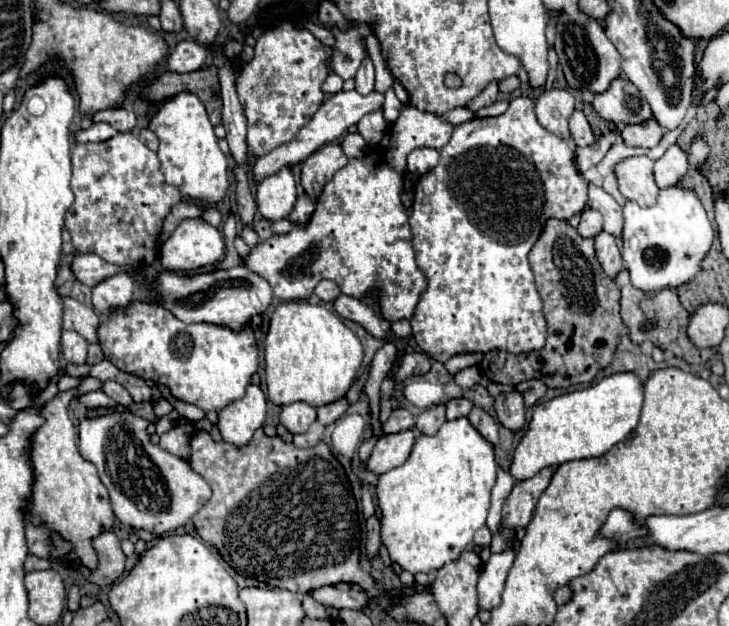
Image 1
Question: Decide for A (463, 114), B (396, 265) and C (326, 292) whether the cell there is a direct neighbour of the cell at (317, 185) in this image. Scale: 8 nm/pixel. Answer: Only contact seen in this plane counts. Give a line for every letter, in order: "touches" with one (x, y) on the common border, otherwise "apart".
A: apart
B: touches (331, 179)
C: apart

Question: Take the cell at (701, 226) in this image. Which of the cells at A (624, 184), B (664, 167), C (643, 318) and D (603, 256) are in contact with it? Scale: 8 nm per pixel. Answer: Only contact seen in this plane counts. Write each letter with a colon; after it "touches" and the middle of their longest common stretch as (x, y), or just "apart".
A: touches (646, 206)
B: touches (669, 186)
C: touches (642, 290)
D: touches (622, 259)

